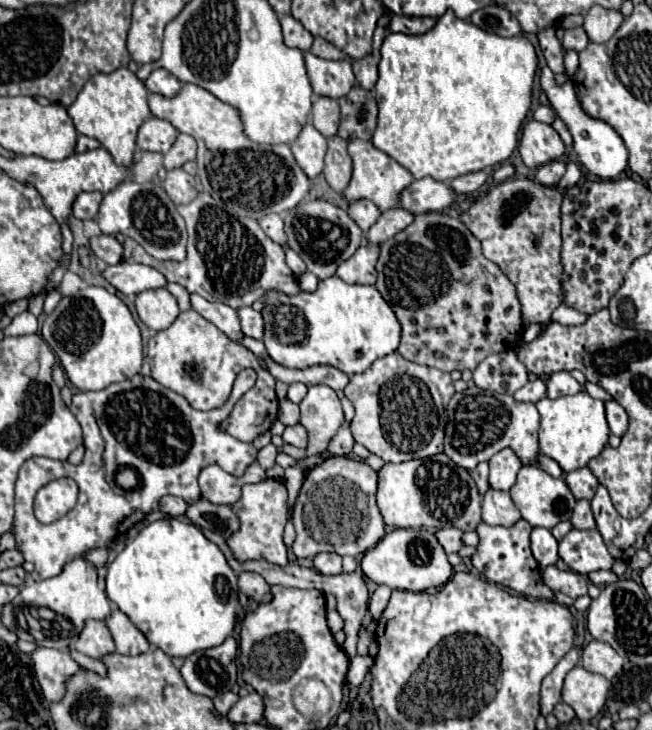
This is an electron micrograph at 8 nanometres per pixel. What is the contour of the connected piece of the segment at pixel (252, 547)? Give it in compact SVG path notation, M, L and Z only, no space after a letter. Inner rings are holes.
M266 479L262 483L244 485L242 497L232 505L234 513L240 519L240 533L228 539L228 547L236 561L244 563L250 559L266 559L268 563L288 565L286 559L286 545L282 541L284 525L288 521L288 507L286 507L286 487L278 479Z

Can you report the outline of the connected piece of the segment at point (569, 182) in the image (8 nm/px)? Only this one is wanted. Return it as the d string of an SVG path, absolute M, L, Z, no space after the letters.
M568 163L568 169L566 169L566 173L564 173L564 177L560 179L558 185L560 185L562 189L568 189L568 187L576 185L578 179L580 179L580 169L578 169L578 165L576 165L576 163Z

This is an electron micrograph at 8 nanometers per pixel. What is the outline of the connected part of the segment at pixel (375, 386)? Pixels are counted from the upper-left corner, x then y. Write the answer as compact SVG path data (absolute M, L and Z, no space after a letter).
M396 351L396 353L390 353L388 357L374 361L368 371L360 375L352 375L350 383L344 387L344 395L352 401L356 409L356 415L350 423L356 443L364 445L370 453L378 455L380 459L390 463L402 463L402 461L424 459L424 457L442 453L442 439L444 439L444 427L446 427L444 413L450 397L454 395L454 383L450 379L450 373L412 363Z

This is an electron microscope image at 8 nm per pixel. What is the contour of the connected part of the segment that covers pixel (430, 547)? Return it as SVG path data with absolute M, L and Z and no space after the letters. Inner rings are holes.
M394 529L384 535L376 547L368 549L362 557L362 571L374 583L384 583L392 589L426 591L444 585L452 577L452 565L444 547L438 543L436 533L430 529Z

